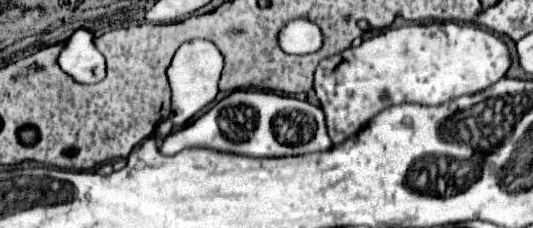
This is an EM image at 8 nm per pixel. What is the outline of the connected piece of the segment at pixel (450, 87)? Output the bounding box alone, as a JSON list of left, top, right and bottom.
[314,21,512,145]

